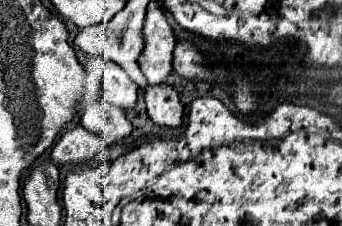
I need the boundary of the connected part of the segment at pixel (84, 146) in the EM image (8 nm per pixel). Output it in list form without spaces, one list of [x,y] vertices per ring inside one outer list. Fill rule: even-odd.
[[[74,127],[66,131],[52,149],[52,161],[58,165],[66,163],[88,163],[106,149],[102,139],[88,133],[84,127]]]

